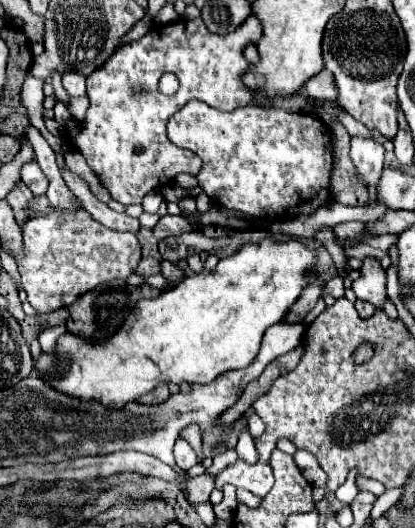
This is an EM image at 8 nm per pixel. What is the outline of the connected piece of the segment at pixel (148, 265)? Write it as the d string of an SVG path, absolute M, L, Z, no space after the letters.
M144 257L144 259L138 263L138 267L136 267L134 273L140 275L140 277L148 277L148 275L160 273L160 261L158 261L158 259L152 259L152 257Z

